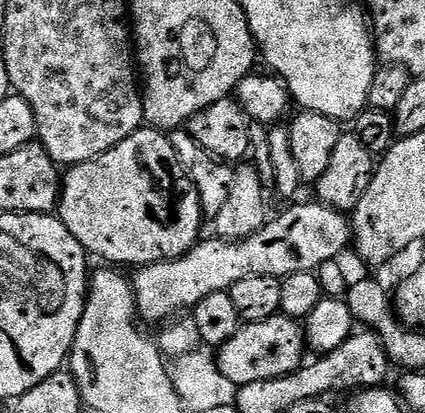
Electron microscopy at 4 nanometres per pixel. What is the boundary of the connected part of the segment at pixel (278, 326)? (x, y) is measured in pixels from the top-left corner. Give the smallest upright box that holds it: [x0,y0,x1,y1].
[215,315,306,387]

